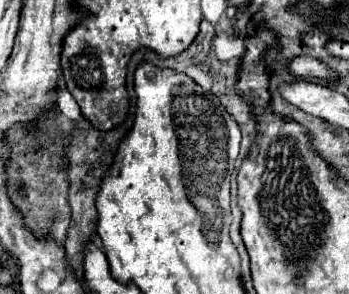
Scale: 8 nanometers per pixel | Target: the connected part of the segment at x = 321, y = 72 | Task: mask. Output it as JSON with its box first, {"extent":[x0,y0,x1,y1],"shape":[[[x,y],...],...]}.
{"extent":[287,56,333,80],"shape":[[[309,56],[289,58],[287,68],[297,78],[317,78],[317,80],[325,80],[325,78],[331,78],[333,76],[333,72],[325,64],[321,64],[315,58],[309,58]]]}

